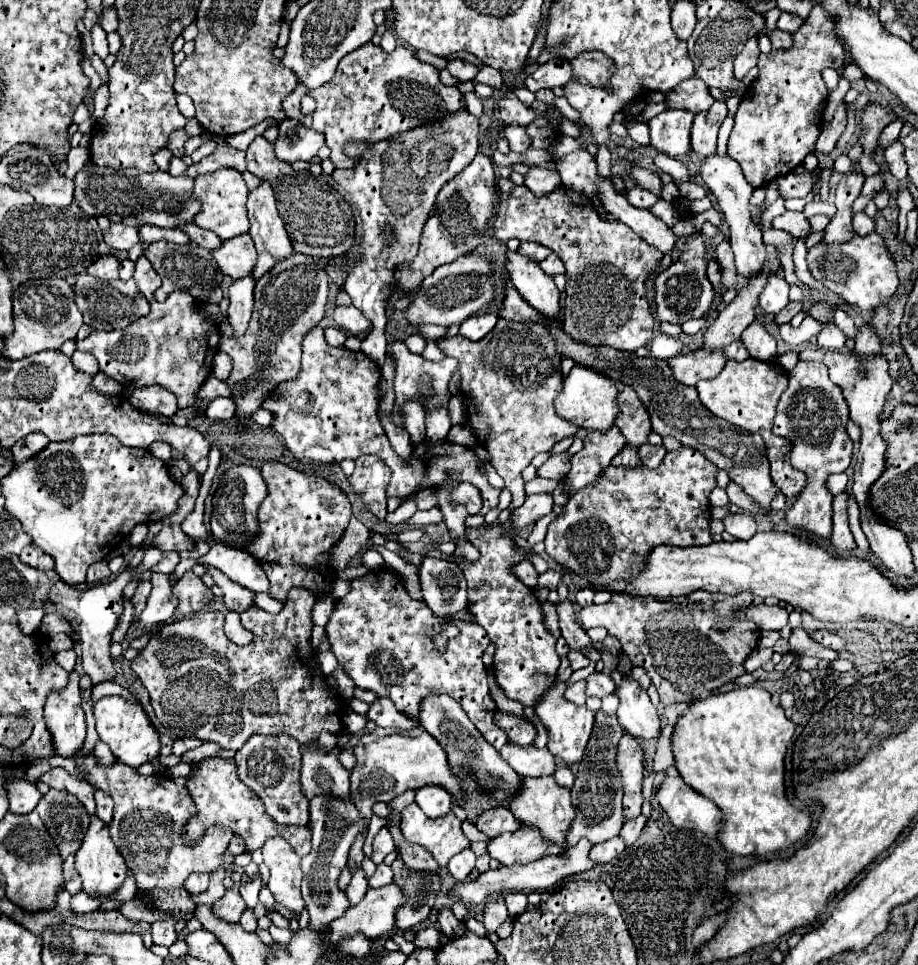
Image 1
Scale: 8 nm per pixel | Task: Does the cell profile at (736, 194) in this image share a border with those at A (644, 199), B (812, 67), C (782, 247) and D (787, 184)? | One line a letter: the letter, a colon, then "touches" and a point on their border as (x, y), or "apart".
A: apart
B: touches (741, 170)
C: touches (761, 233)
D: apart

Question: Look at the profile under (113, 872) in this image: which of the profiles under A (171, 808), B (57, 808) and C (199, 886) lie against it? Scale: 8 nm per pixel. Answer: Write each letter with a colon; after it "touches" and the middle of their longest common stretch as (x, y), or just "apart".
A: touches (117, 848)
B: touches (82, 834)
C: apart

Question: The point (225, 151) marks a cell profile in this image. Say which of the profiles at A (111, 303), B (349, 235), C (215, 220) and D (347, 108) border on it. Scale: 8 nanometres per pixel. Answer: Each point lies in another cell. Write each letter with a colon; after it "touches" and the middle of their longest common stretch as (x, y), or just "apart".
A: apart
B: touches (246, 160)
C: touches (219, 169)
D: apart

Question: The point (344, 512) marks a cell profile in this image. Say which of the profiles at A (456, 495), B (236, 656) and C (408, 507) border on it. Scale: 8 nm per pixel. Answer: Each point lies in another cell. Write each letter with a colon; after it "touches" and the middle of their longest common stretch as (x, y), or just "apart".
A: apart
B: touches (302, 588)
C: apart

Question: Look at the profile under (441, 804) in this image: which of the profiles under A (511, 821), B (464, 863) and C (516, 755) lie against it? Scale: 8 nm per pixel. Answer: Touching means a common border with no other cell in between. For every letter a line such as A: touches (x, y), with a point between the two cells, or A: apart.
A: apart
B: apart
C: apart

